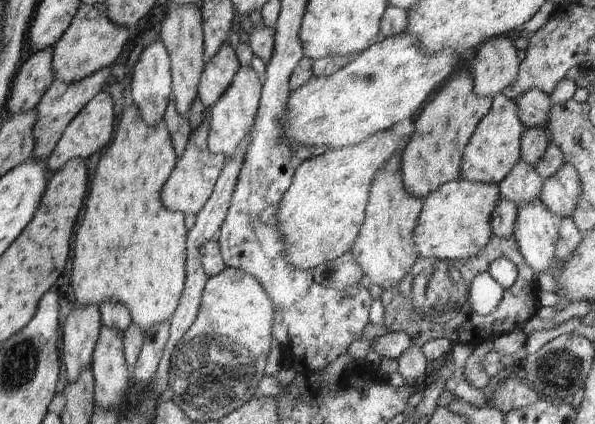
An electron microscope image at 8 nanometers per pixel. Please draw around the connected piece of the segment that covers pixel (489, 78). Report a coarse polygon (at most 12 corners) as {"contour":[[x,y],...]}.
{"contour":[[507,35],[481,44],[474,92],[493,97],[515,82],[517,48]]}

